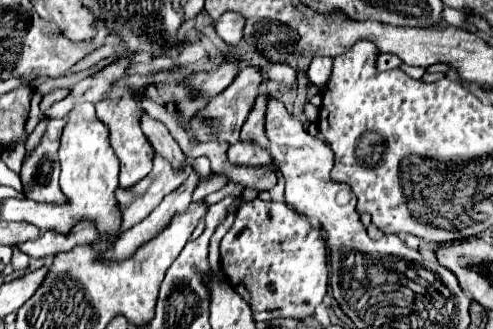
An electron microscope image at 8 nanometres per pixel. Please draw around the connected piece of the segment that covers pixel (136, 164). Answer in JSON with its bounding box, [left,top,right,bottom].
[95,85,153,189]

